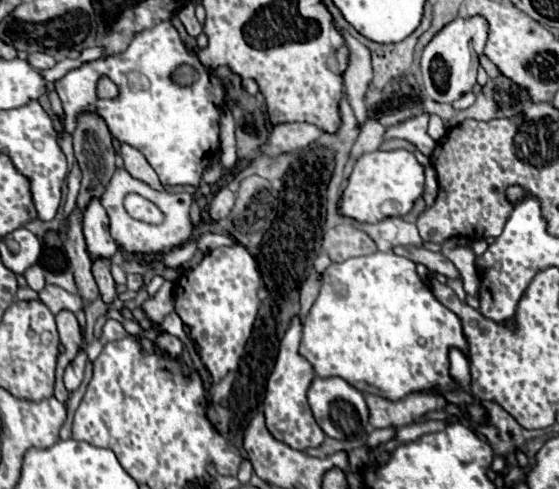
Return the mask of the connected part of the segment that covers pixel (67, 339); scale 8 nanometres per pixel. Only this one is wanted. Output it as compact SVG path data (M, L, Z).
M62 310L56 315L56 326L60 342L65 347L65 351L63 354L59 354L57 359L54 386L56 391L54 393L56 395L68 395L68 391L64 389L63 376L66 365L69 365L76 357L83 343L81 328L75 315L68 310Z

